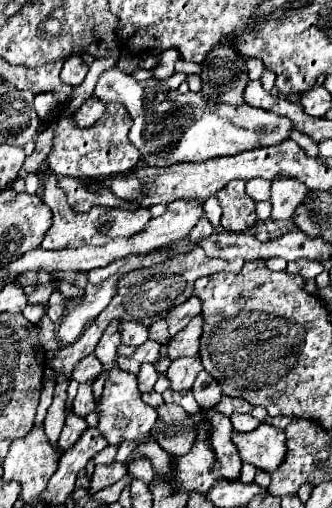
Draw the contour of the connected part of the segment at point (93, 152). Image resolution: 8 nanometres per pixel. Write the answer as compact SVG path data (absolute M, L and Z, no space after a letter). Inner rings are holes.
M109 102L105 114L95 122L95 126L87 130L75 128L71 118L57 120L53 150L47 156L51 172L79 180L99 180L99 178L109 178L111 174L121 174L137 168L141 152L129 142L127 134L131 124L133 120L121 102Z

